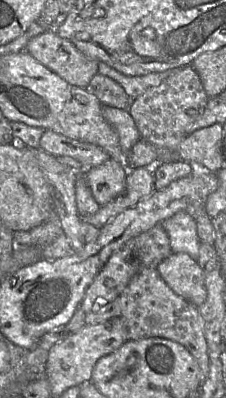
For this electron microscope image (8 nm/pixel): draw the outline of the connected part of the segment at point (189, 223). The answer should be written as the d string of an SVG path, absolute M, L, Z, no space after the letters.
M179 212L161 224L168 234L172 252L186 253L197 260L201 241L194 218L186 212Z

